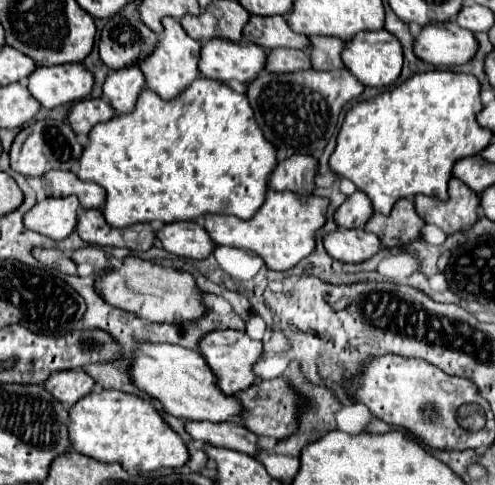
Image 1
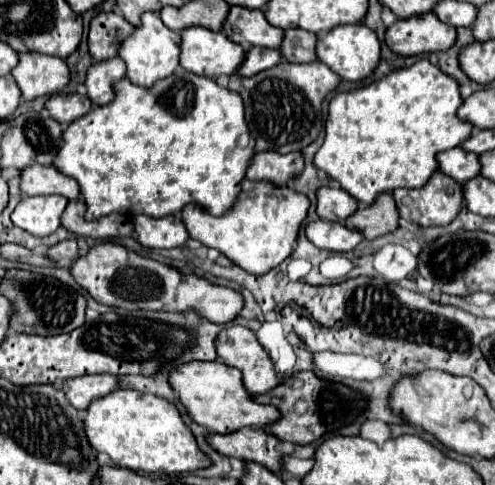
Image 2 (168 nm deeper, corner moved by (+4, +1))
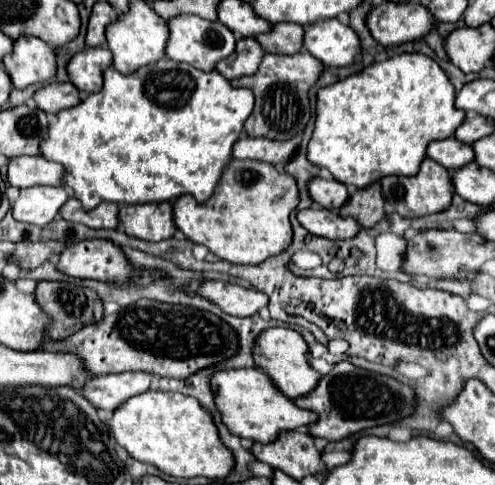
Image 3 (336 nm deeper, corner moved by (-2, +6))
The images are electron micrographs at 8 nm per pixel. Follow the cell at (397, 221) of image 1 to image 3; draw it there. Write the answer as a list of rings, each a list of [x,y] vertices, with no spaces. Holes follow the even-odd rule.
[[[375,182],[369,188],[357,190],[339,212],[343,218],[355,218],[363,228],[373,228],[385,214],[385,200],[381,184]]]

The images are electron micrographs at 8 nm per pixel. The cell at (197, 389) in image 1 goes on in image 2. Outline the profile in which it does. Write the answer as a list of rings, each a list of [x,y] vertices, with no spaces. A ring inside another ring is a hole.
[[[191,361],[177,367],[177,373],[171,373],[169,377],[171,387],[179,395],[179,401],[187,407],[191,419],[203,427],[207,427],[211,433],[233,433],[243,427],[267,427],[275,423],[281,413],[273,405],[261,405],[253,401],[249,391],[243,385],[241,371],[235,367],[229,367],[221,361]]]

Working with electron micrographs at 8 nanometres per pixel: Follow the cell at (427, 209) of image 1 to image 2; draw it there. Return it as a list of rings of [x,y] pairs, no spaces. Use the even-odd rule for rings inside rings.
[[[435,171],[429,177],[429,181],[419,189],[395,189],[393,199],[397,203],[397,211],[401,219],[409,223],[417,223],[421,227],[433,227],[433,225],[449,225],[457,217],[463,205],[463,191],[461,185],[453,181],[449,175]]]

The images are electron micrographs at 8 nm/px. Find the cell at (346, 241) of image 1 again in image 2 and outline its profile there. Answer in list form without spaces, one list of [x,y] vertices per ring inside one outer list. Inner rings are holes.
[[[323,219],[307,223],[305,235],[313,245],[327,251],[351,251],[363,241],[361,233],[349,231],[341,223],[323,221]]]

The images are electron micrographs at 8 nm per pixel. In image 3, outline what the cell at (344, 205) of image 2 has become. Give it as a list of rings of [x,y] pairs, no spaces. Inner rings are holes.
[[[313,178],[309,182],[309,194],[313,202],[321,204],[323,208],[331,212],[339,212],[339,208],[347,202],[349,190],[345,184],[339,184],[337,180],[323,180],[323,178]]]

